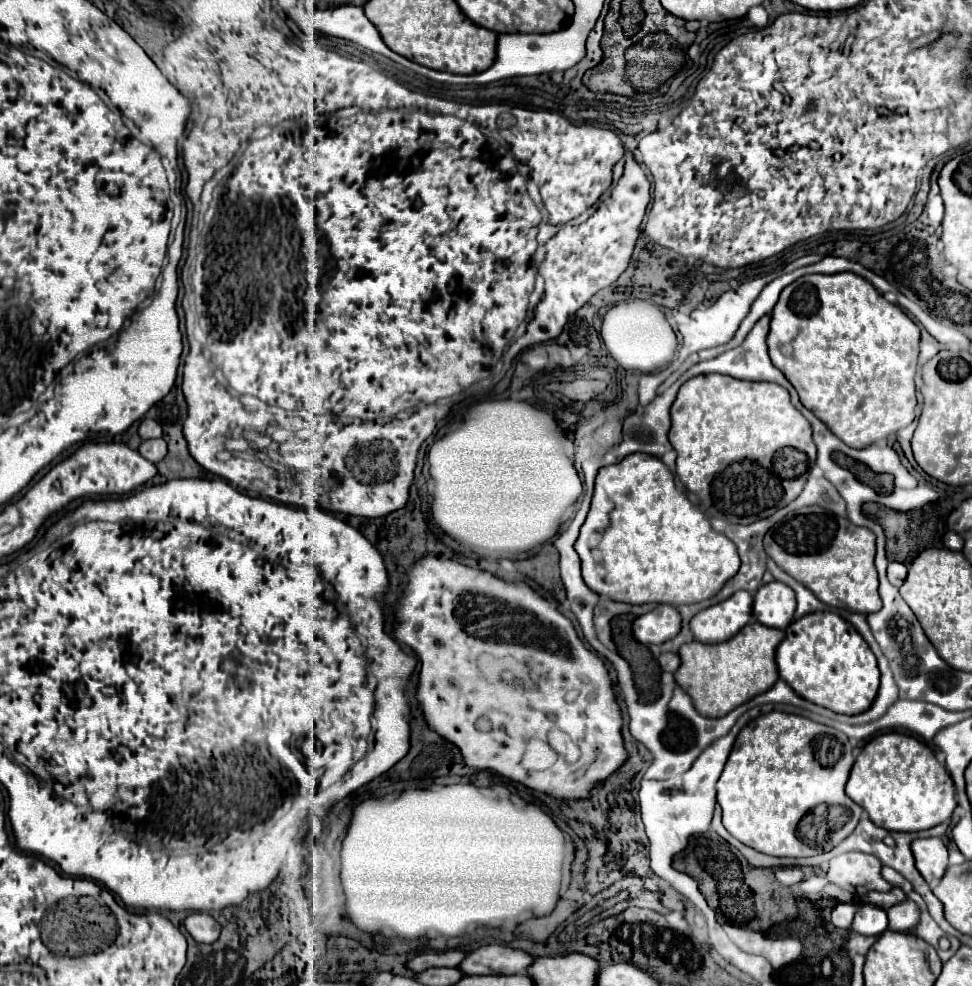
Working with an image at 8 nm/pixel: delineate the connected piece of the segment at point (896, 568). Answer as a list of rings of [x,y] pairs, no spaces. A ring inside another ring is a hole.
[[[889,563],[887,567],[887,577],[895,587],[901,587],[905,577],[907,577],[907,567],[903,563]]]

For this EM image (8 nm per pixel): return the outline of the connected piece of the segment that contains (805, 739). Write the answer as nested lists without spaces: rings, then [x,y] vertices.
[[[783,711],[765,713],[739,731],[717,781],[717,803],[723,807],[723,825],[735,839],[765,855],[811,857],[815,853],[827,853],[851,833],[849,829],[857,825],[863,813],[863,809],[845,795],[845,783],[853,763],[853,747],[845,733]]]

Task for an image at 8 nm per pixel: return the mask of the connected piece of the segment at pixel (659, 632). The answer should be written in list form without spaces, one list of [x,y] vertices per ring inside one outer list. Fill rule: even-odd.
[[[657,605],[633,623],[633,635],[643,645],[659,645],[675,637],[681,629],[681,617],[675,607]]]

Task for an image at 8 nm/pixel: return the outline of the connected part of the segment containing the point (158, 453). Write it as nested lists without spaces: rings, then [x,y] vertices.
[[[147,439],[147,441],[143,441],[143,443],[139,445],[137,451],[139,451],[147,461],[157,463],[157,461],[161,461],[161,459],[165,457],[165,453],[167,453],[167,443],[165,443],[163,439]]]

